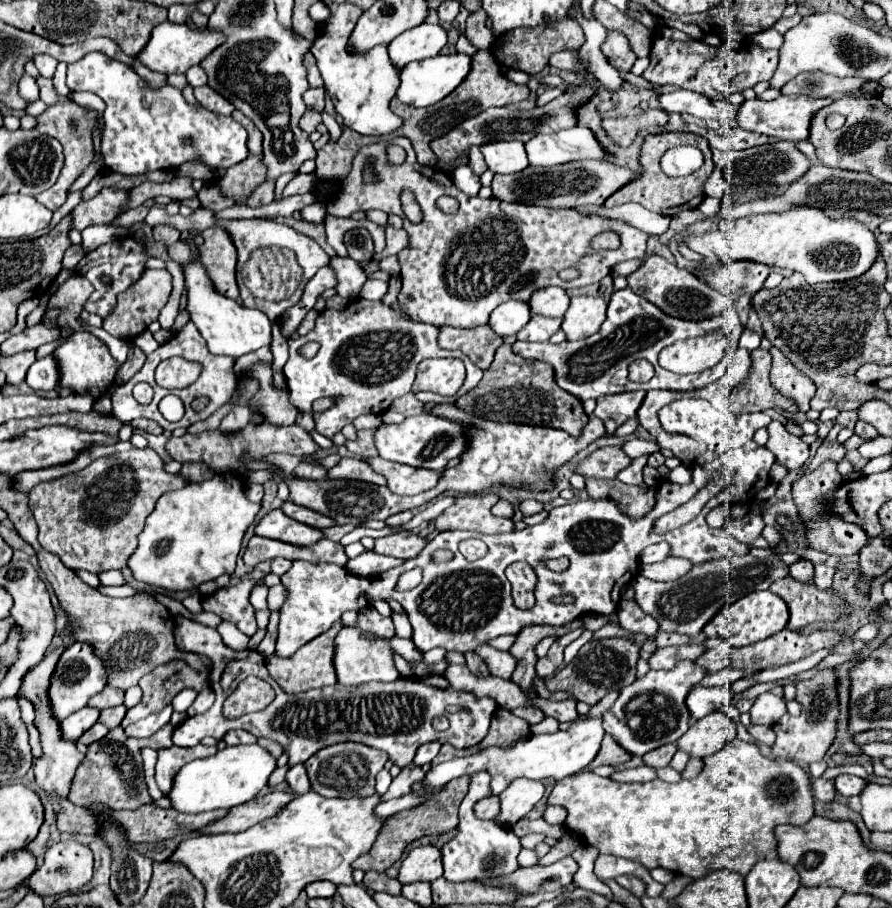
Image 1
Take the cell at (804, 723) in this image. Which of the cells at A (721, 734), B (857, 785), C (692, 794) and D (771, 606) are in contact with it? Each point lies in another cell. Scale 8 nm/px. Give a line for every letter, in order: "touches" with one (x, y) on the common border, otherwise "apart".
A: apart
B: apart
C: touches (783, 759)
D: apart

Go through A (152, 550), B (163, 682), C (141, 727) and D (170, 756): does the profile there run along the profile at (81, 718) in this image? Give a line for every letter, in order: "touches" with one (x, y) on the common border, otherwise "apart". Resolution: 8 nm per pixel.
A: apart
B: apart
C: apart
D: apart

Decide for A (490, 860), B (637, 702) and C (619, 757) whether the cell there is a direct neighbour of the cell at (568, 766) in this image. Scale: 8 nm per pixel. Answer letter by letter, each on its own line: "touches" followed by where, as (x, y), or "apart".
A: touches (490, 777)
B: touches (602, 725)
C: touches (597, 752)

